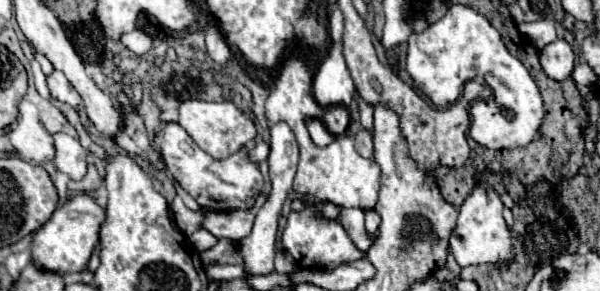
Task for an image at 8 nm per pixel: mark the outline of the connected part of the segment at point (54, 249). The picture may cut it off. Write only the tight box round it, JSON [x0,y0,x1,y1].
[32,193,106,275]

